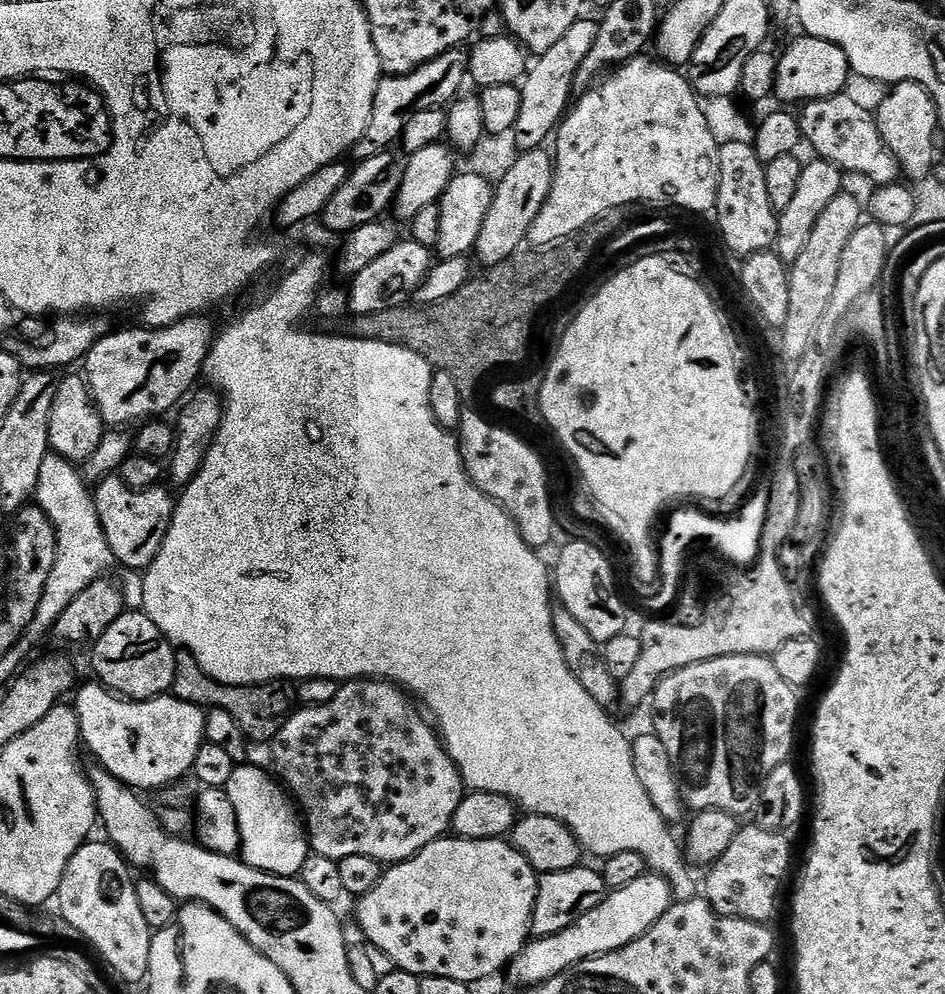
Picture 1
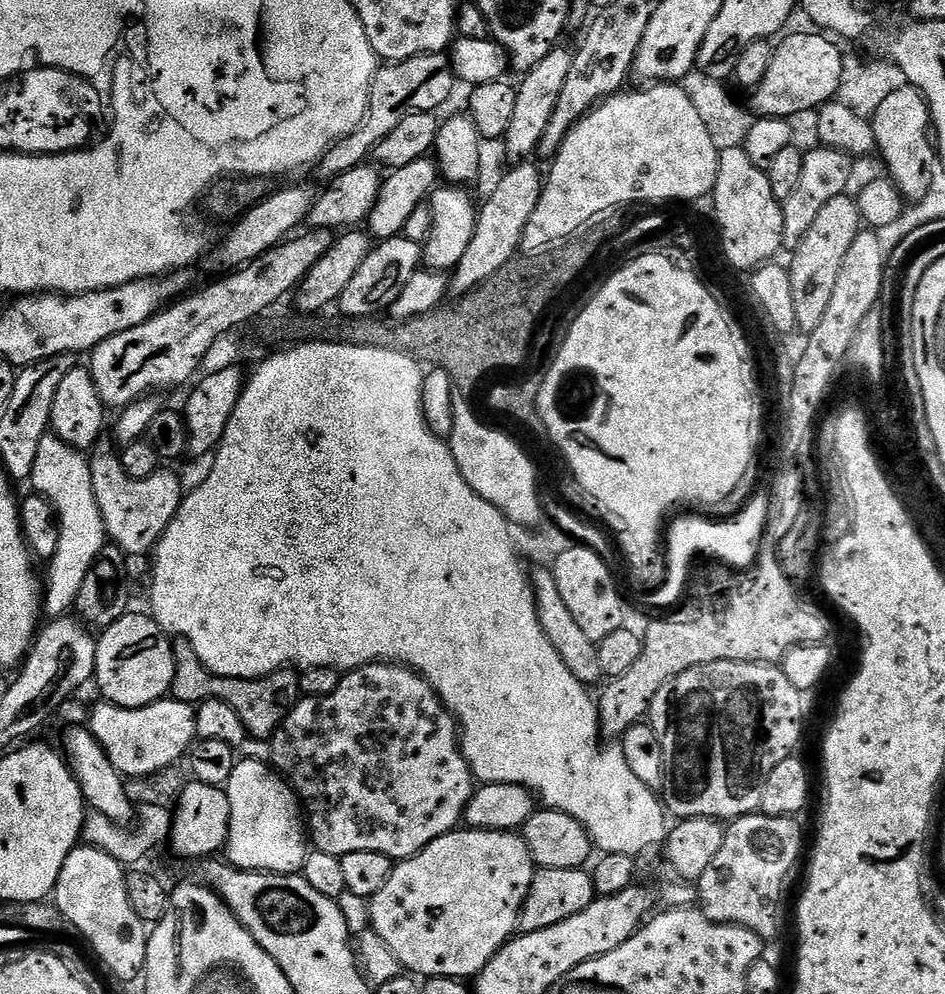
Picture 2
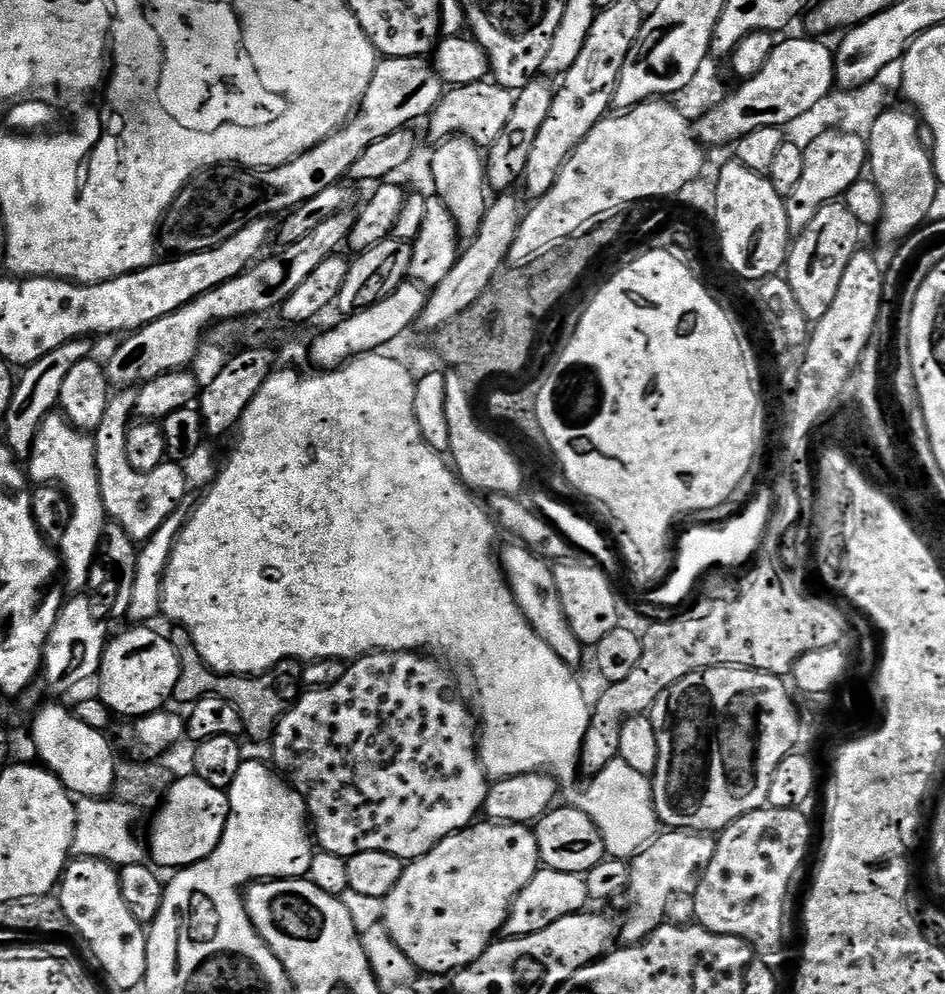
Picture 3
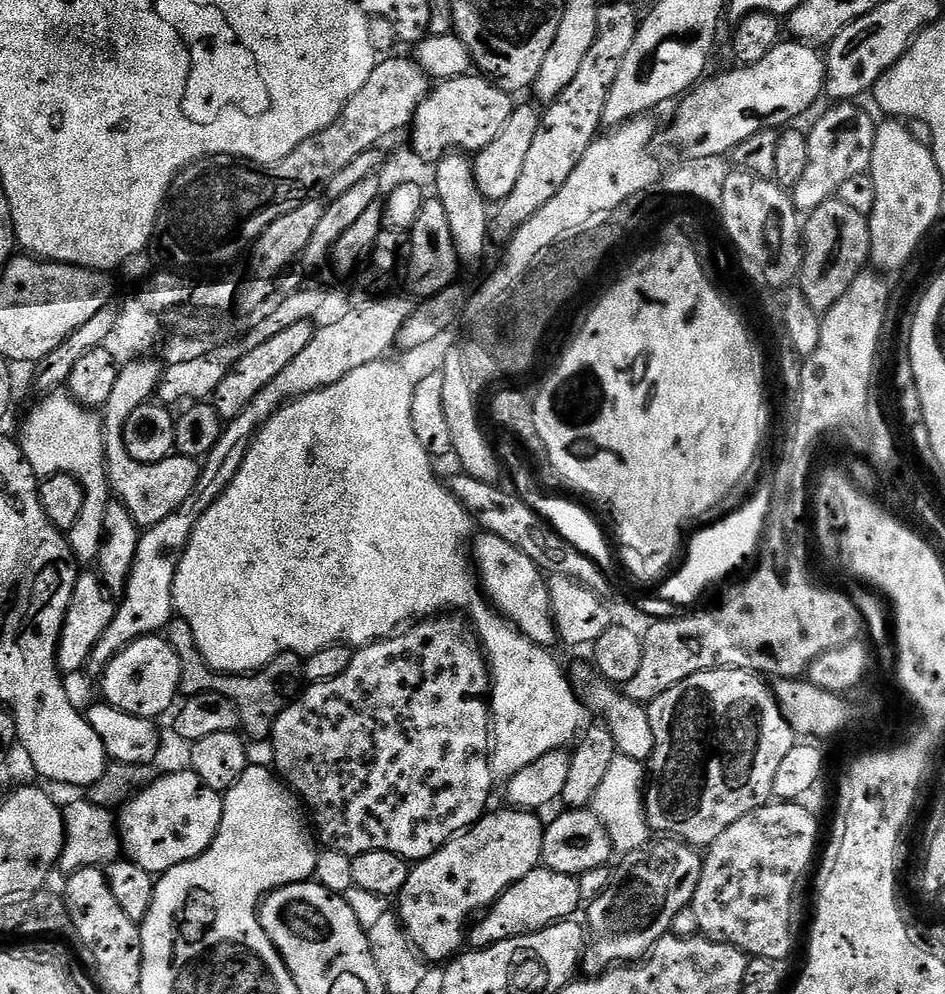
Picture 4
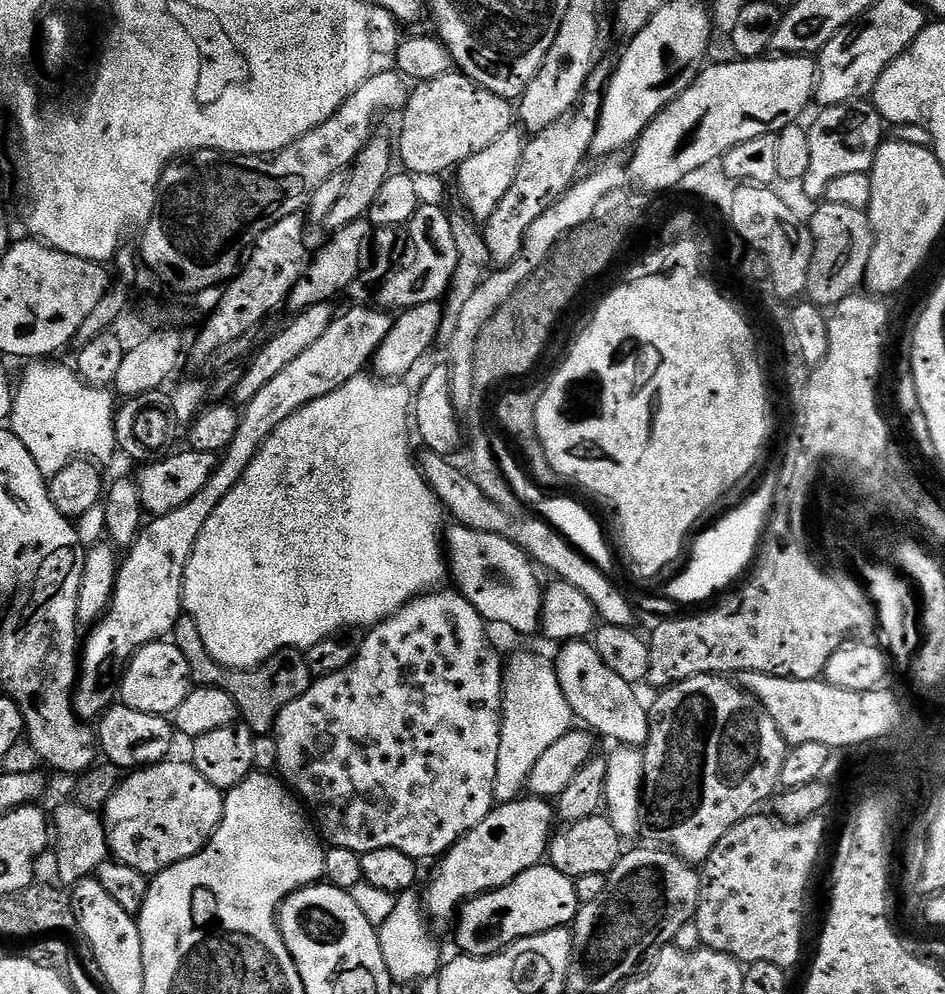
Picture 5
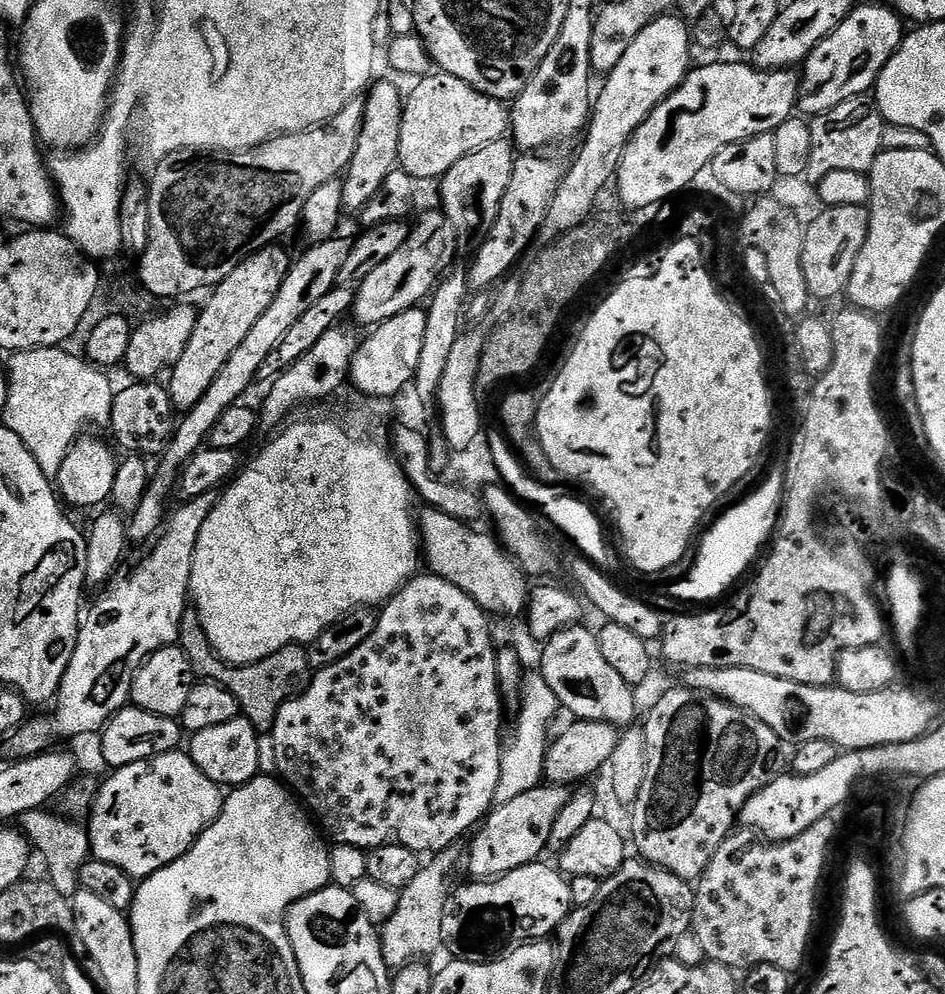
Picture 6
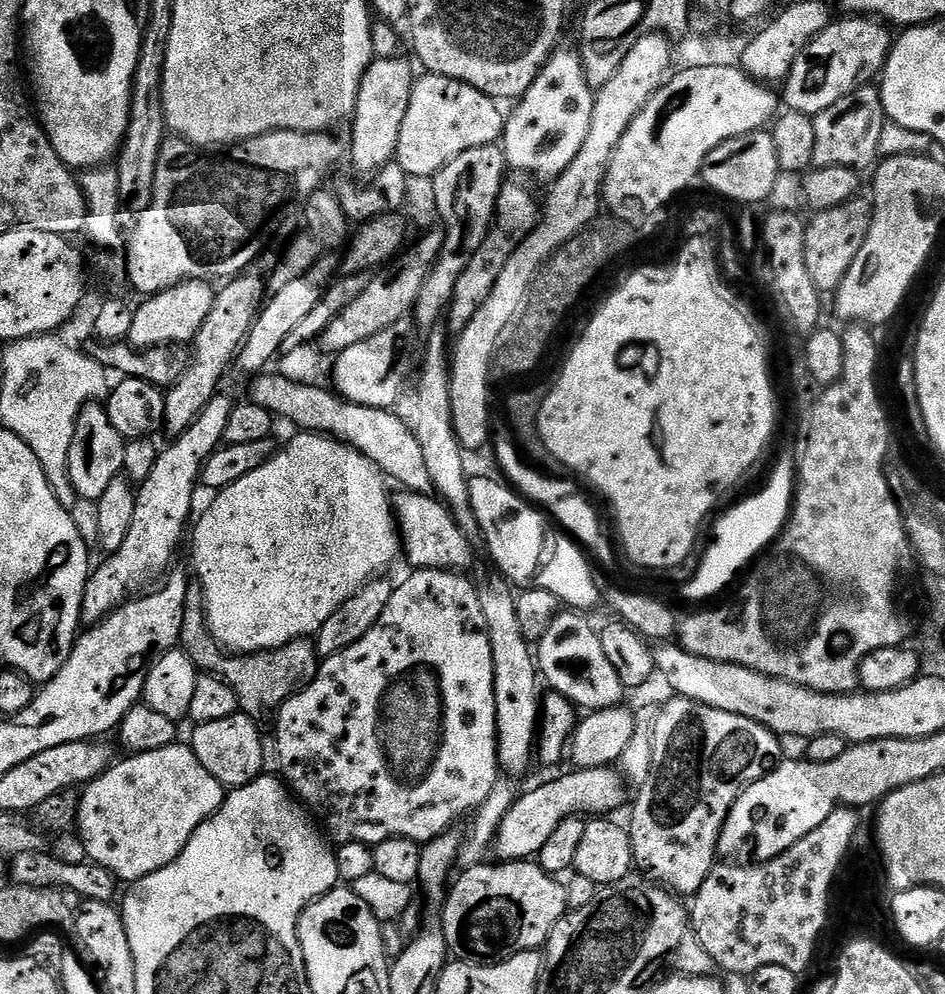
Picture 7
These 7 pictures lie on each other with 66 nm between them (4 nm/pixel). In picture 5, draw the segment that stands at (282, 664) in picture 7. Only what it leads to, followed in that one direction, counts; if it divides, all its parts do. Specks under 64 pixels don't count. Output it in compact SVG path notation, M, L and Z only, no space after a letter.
M187 614L181 615L174 629L174 642L178 650L182 650L186 662L190 666L193 685L206 688L221 688L238 702L243 723L248 725L257 737L271 733L276 727L276 720L282 709L294 702L312 685L312 671L306 666L304 652L300 650L285 650L275 652L269 660L257 666L255 670L237 670L226 668L213 658L202 642L202 634L198 634L198 626L194 618Z

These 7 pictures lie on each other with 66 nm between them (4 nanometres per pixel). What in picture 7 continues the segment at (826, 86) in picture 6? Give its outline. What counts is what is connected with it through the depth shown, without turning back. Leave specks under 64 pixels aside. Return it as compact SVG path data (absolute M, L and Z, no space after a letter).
M860 14L848 19L852 20L829 23L822 34L813 38L806 50L798 54L788 79L782 84L782 104L787 111L801 112L814 118L826 110L826 106L834 106L838 98L846 98L846 94L853 92L861 83L863 72L868 82L875 81L872 79L883 73L894 47L894 36L887 32L889 29L879 19L865 18Z

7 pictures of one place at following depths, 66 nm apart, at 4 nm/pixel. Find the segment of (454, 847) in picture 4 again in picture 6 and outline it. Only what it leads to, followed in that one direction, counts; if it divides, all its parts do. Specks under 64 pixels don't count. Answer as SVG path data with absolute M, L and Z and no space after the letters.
M545 783L534 790L526 790L526 794L518 794L518 798L510 802L496 804L471 837L473 840L468 848L468 872L472 876L469 877L491 880L505 876L510 870L518 870L539 861L543 857L540 855L548 848L550 830L554 830L554 818L558 818L562 806L566 806L569 795L567 787Z

